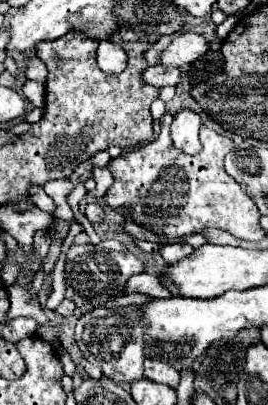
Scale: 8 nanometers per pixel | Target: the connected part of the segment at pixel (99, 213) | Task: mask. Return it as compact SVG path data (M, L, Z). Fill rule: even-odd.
M93 201L85 207L85 217L91 221L91 223L99 223L103 219L103 205Z

